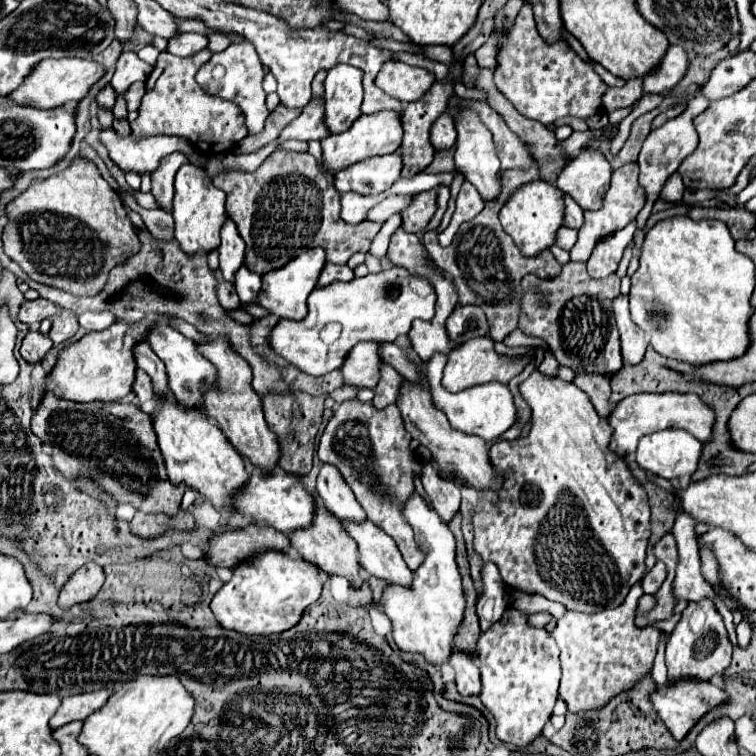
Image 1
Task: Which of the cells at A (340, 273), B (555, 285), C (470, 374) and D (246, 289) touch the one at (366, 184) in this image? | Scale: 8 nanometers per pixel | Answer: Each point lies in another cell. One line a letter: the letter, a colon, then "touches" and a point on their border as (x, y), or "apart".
A: apart
B: apart
C: apart
D: apart

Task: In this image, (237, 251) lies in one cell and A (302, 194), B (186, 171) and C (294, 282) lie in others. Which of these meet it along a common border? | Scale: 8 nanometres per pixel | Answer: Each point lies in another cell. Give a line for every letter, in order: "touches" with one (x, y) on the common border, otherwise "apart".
A: touches (240, 237)
B: touches (219, 233)
C: apart

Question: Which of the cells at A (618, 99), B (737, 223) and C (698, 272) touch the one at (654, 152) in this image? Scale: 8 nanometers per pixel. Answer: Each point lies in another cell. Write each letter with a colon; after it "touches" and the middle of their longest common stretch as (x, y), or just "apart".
A: apart
B: apart
C: touches (642, 241)

